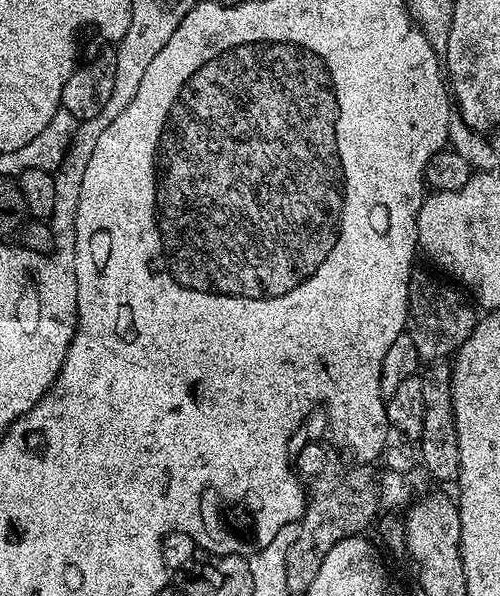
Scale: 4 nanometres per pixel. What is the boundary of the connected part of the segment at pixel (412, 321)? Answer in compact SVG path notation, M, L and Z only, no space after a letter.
M416 268L413 269L408 285L406 332L410 340L414 340L414 348L418 348L418 356L425 363L451 359L478 321L478 314L468 307L469 299L455 285L447 286L443 282L445 279L440 278Z

